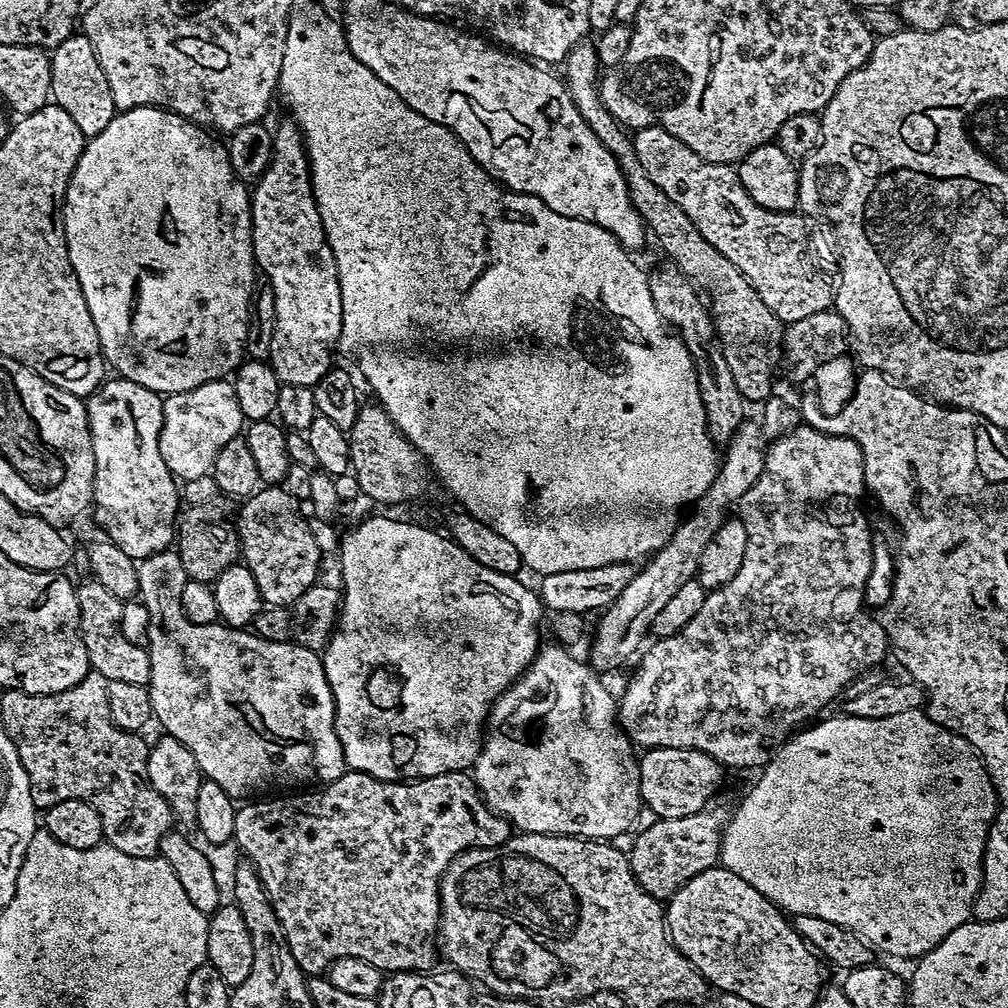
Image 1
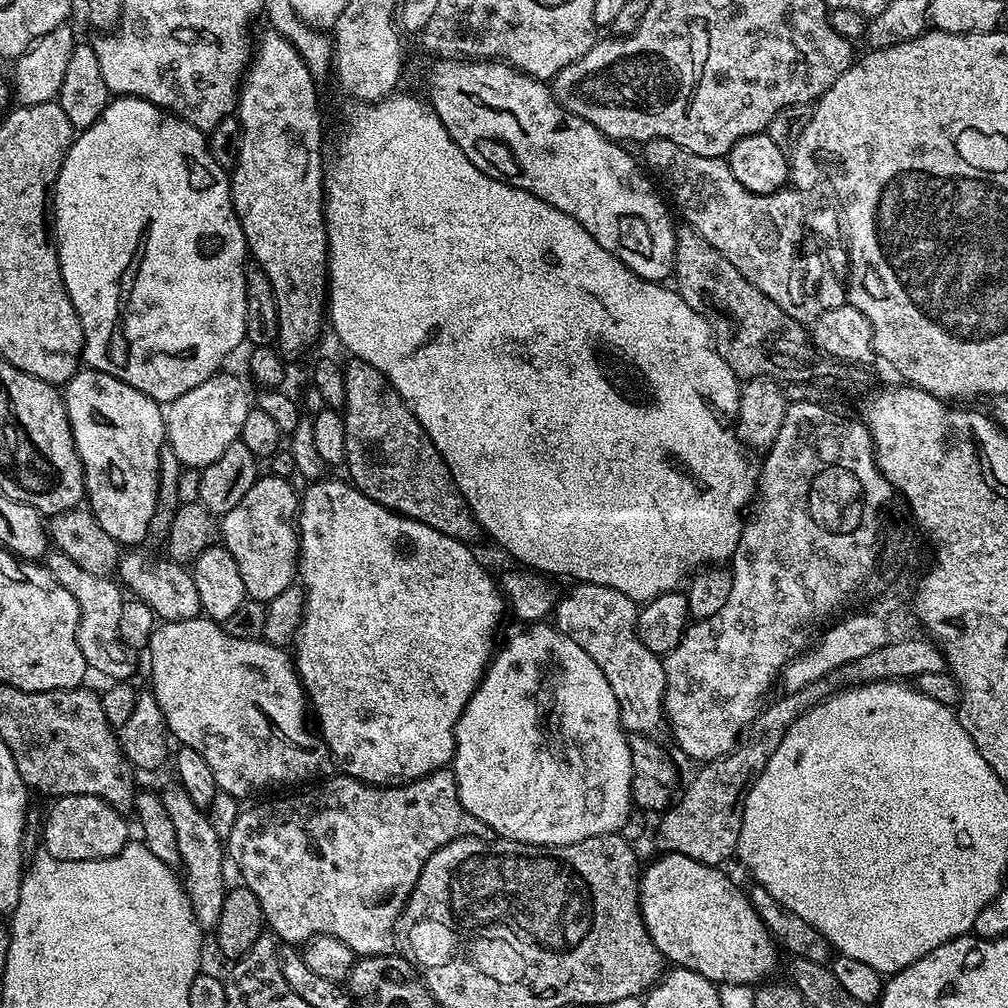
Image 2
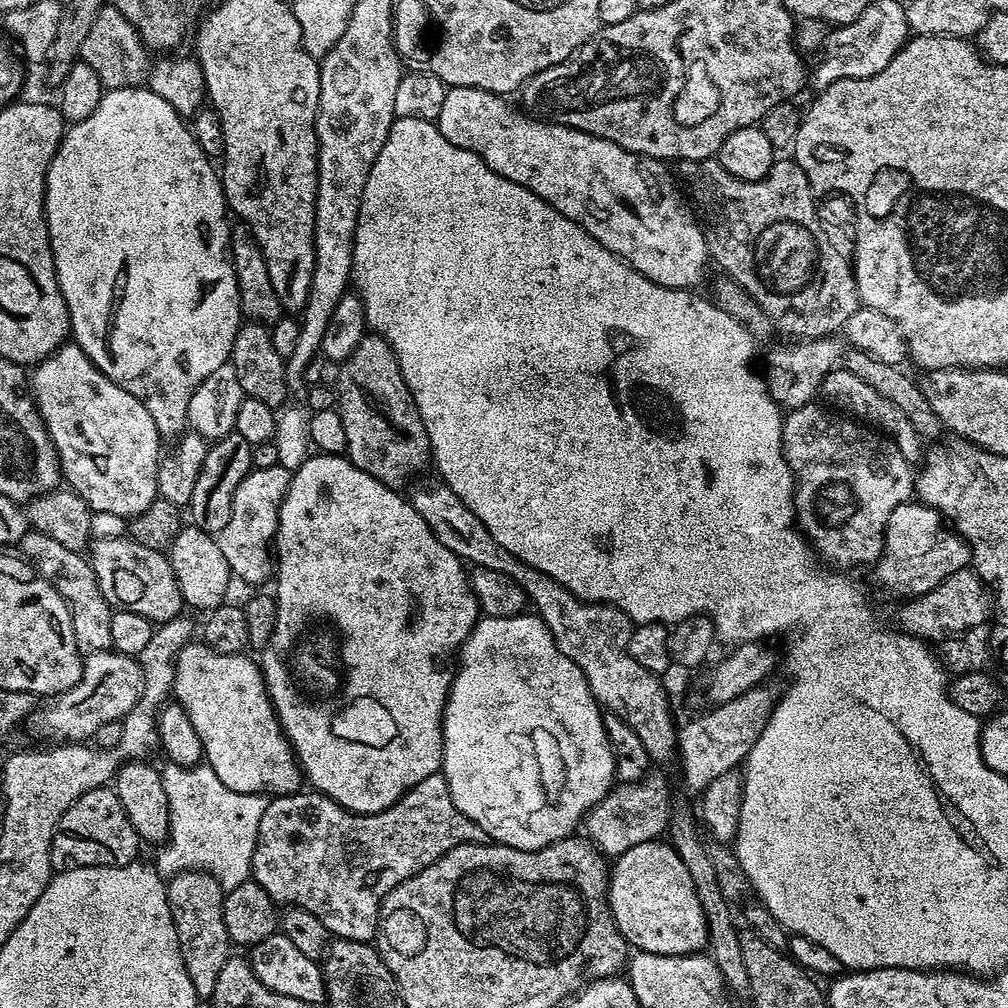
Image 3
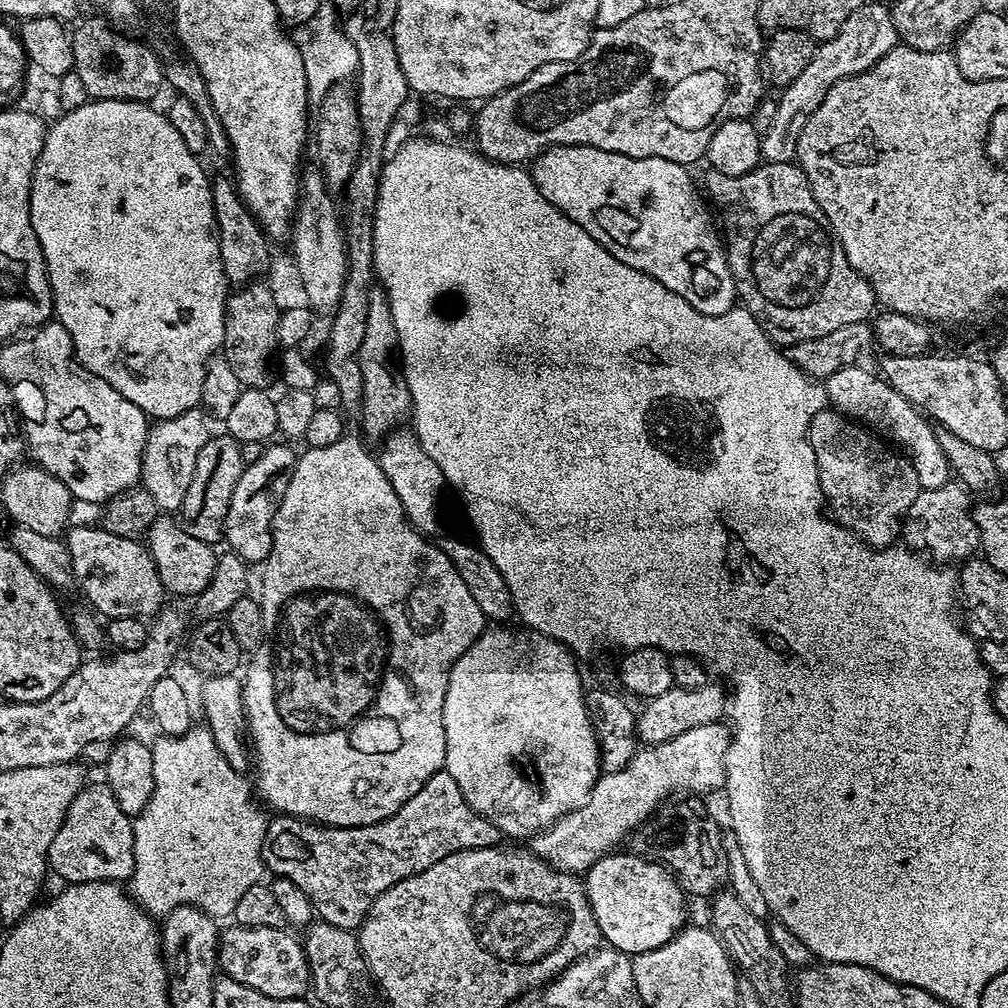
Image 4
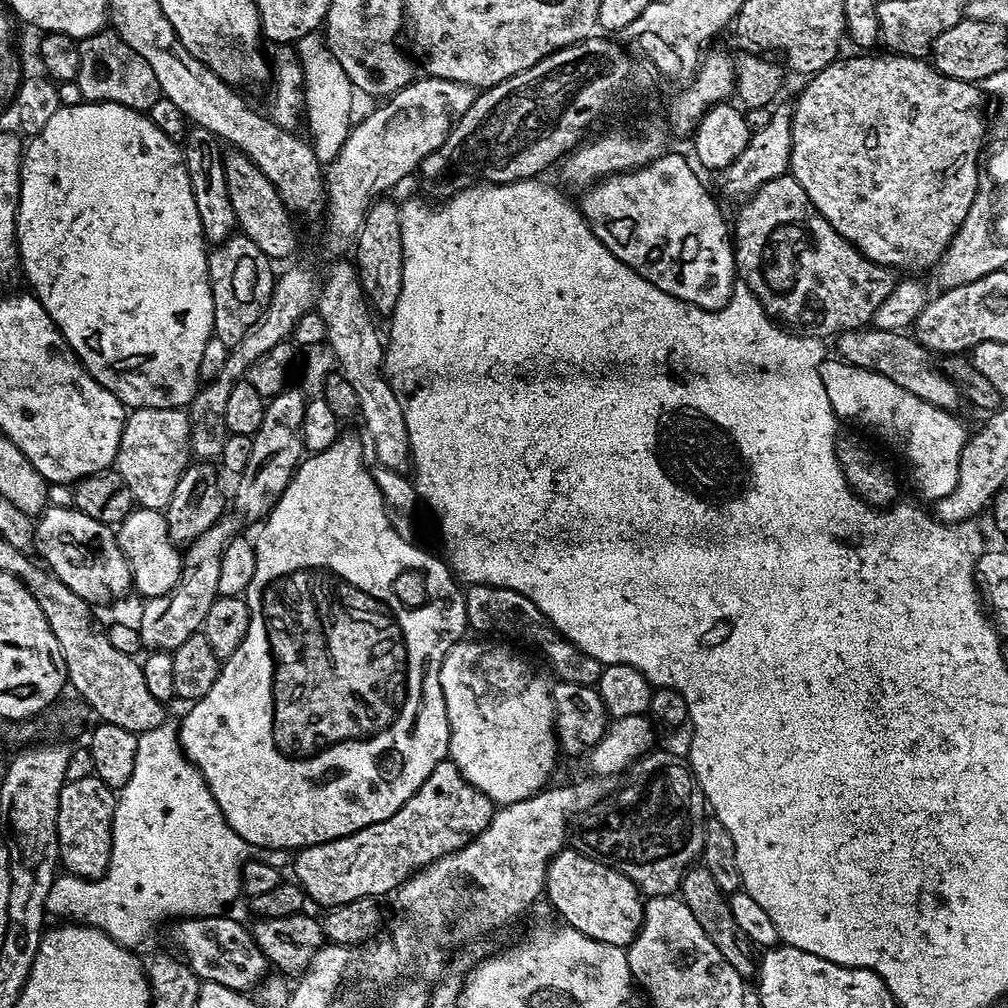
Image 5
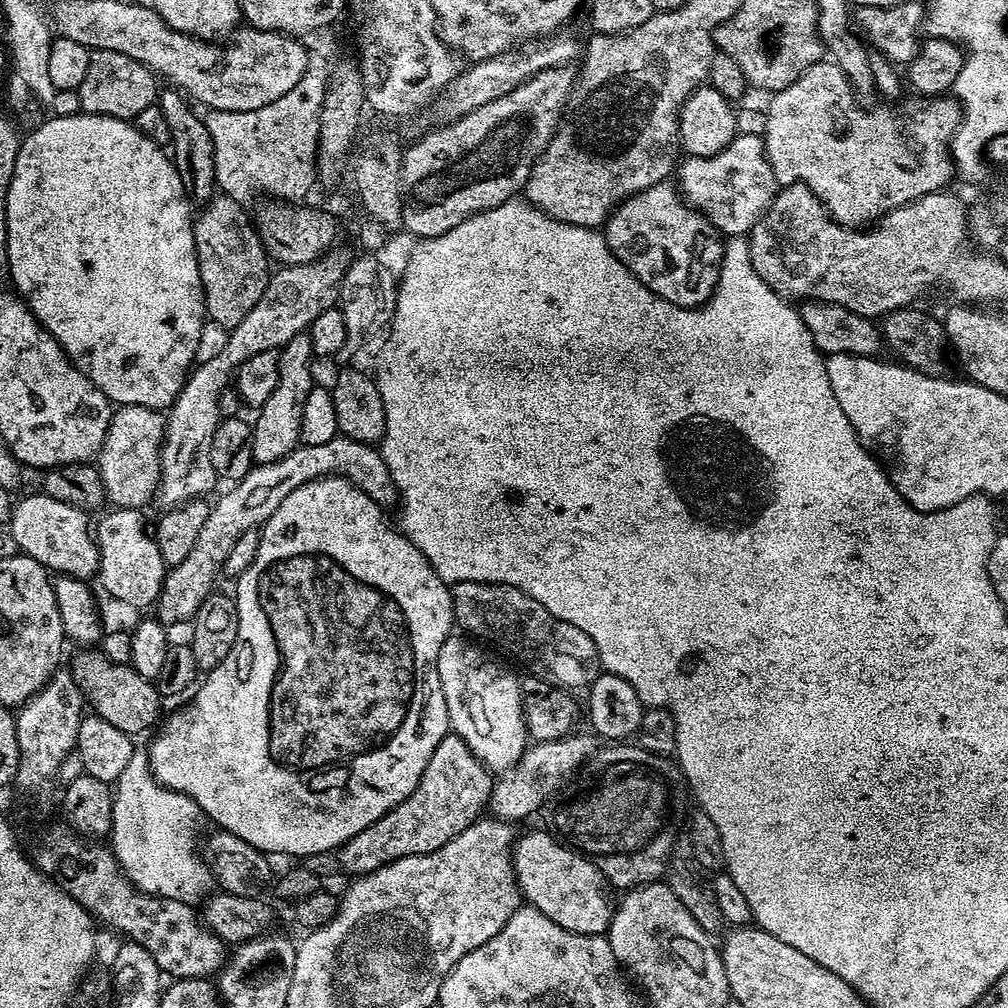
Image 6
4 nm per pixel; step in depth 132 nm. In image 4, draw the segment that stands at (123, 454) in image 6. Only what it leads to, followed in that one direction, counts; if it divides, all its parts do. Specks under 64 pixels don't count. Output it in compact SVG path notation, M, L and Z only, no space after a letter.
M197 406L169 420L157 420L148 429L148 437L142 450L140 484L148 491L150 498L154 498L161 513L179 513L186 498L186 490L190 490L190 482L194 478L198 454L202 446L206 446L210 435L207 419L209 417L205 409Z

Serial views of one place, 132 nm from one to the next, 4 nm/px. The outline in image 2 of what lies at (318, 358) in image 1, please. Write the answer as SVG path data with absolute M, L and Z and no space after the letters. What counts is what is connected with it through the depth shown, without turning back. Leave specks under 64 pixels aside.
M266 30L260 36L260 44L255 49L254 55L248 65L248 71L240 85L240 99L238 101L238 119L242 138L238 150L238 162L231 169L232 181L232 205L240 219L240 225L244 231L244 237L248 243L248 251L251 259L259 264L260 269L267 274L274 286L274 298L278 306L278 348L285 357L300 356L320 336L320 323L326 320L326 281L328 279L328 230L324 219L324 177L326 175L326 156L320 153L320 147L324 144L324 128L320 125L320 100L316 97L317 77L306 66L304 59L294 50L294 46L282 34L273 30Z

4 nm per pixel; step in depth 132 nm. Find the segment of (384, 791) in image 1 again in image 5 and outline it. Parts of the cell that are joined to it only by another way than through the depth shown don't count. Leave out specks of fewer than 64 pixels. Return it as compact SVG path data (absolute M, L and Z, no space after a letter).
M451 759L443 760L438 766L434 766L434 770L430 770L430 778L426 778L426 782L422 782L422 786L418 791L412 795L408 801L405 802L400 809L394 814L390 814L390 818L386 818L382 822L374 822L370 826L366 826L362 830L358 830L354 834L349 836L343 836L337 840L331 840L330 842L322 842L321 844L315 844L309 848L301 848L295 853L296 856L296 876L294 876L295 883L299 884L304 890L305 897L309 901L312 900L316 904L321 904L321 909L327 910L329 908L337 908L343 904L349 904L355 900L363 900L365 898L381 898L387 894L395 893L396 889L400 887L404 881L413 876L421 868L427 866L427 864L433 864L438 858L442 858L446 854L451 852L457 852L460 848L466 847L478 834L482 834L482 830L486 830L486 826L490 826L492 821L492 813L494 811L494 805L492 799L486 794L482 794L482 790L478 790L470 782L466 782L466 778L458 770L458 766L452 763Z

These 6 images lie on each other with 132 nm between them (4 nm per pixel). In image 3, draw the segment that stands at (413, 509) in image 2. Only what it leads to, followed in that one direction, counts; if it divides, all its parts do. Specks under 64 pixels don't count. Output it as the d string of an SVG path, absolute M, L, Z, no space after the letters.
M365 334L358 342L356 349L350 354L350 358L343 361L342 367L338 372L338 411L342 418L342 426L346 430L347 459L351 460L354 466L358 466L358 470L378 478L378 482L382 482L387 488L403 489L402 486L407 482L408 476L414 475L419 468L424 468L427 464L429 467L432 460L432 447L430 446L430 438L426 434L426 426L422 422L422 414L418 414L418 406L414 402L412 391L408 389L404 376L400 373L400 363L397 362L396 355L392 353L392 348L384 337L375 334Z

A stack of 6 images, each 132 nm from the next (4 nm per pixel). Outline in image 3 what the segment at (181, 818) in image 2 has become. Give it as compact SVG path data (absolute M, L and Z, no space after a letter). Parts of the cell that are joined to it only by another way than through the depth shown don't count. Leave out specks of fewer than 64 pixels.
M198 871L179 872L167 881L166 890L183 964L190 974L197 997L211 999L218 973L232 954L232 943L225 926L225 892L212 876Z

